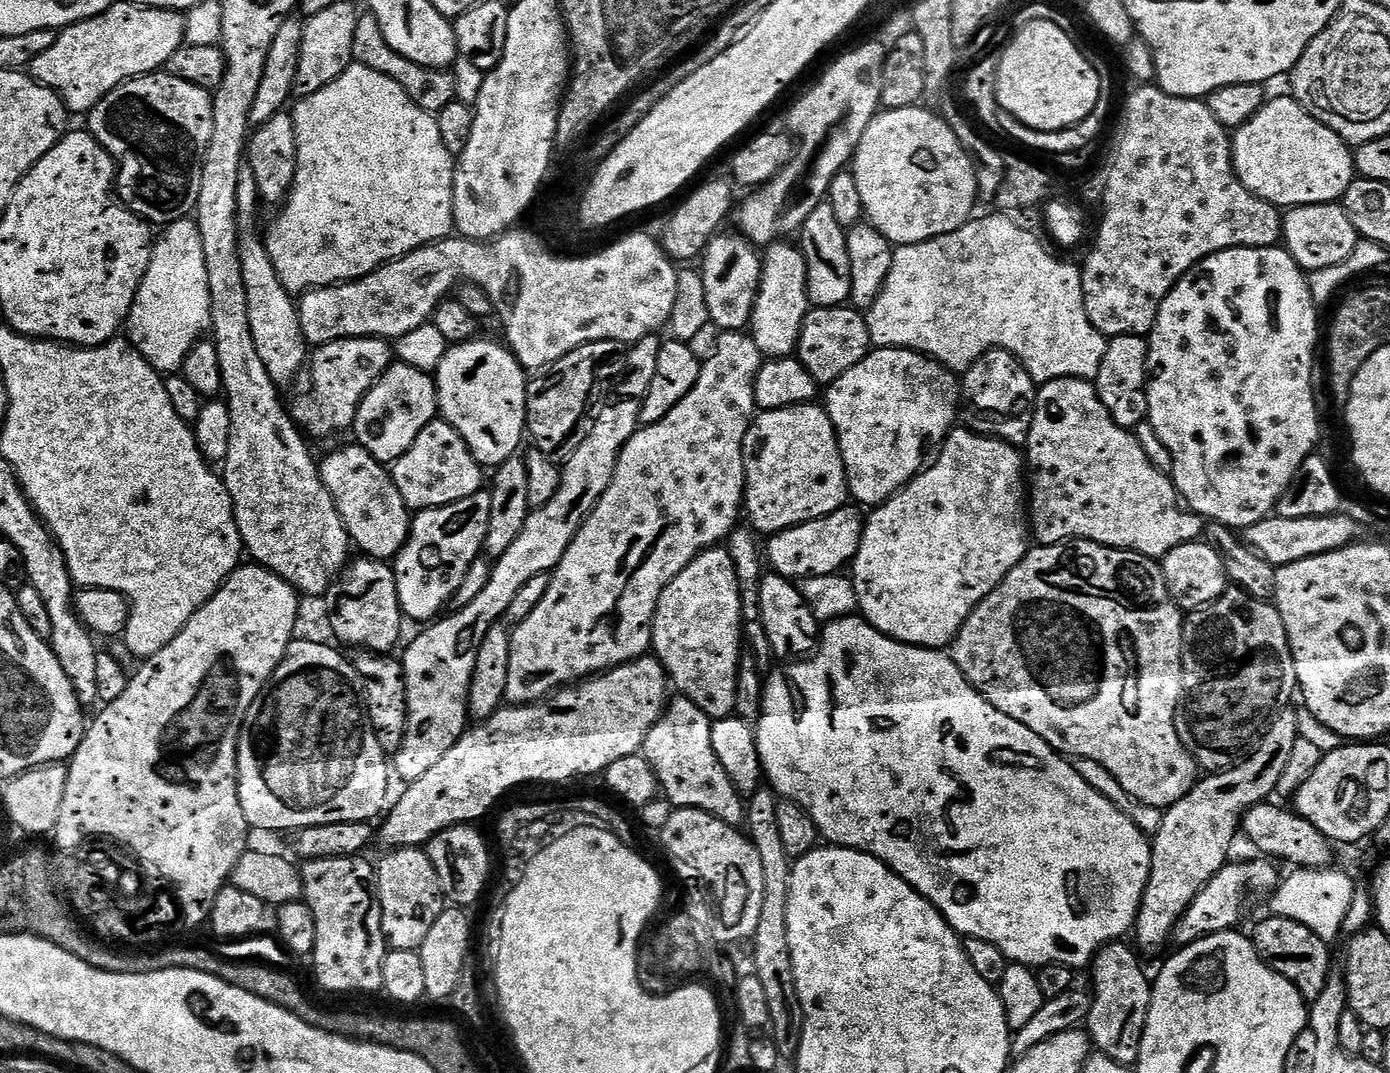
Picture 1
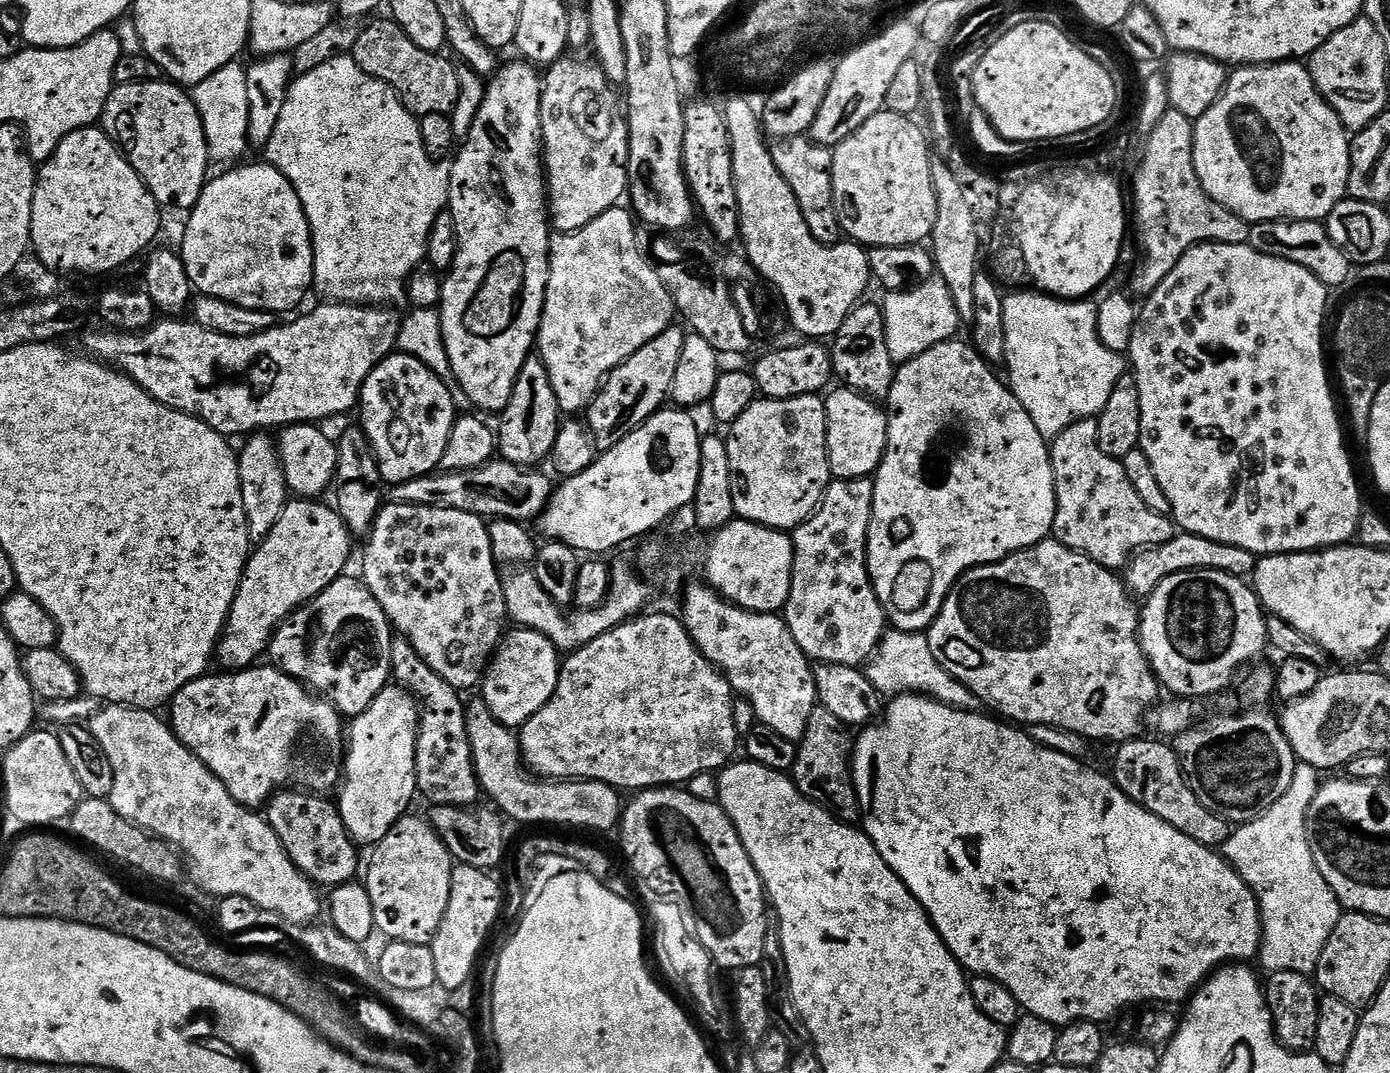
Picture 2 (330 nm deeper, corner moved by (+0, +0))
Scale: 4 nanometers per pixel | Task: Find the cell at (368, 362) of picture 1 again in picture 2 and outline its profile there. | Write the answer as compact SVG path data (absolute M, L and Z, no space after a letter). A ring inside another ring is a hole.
M252 434L247 437L244 449L239 449L238 474L242 486L242 506L246 510L248 523L248 539L258 545L274 530L278 518L282 518L282 510L288 505L290 493L284 477L284 467L280 461L280 449L277 441L268 434Z

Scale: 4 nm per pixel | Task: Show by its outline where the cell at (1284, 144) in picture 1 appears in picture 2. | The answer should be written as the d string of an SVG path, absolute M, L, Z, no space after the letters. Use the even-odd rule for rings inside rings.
M1285 62L1282 64L1253 64L1240 66L1229 75L1228 85L1224 93L1202 114L1202 118L1195 121L1194 127L1194 170L1198 174L1198 182L1223 208L1228 208L1236 216L1251 222L1261 224L1264 220L1318 220L1327 221L1329 214L1338 206L1338 202L1345 199L1348 191L1348 175L1352 169L1352 149L1350 136L1344 127L1344 123L1338 118L1338 114L1322 98L1322 94L1314 86L1312 75L1307 67L1300 62Z

